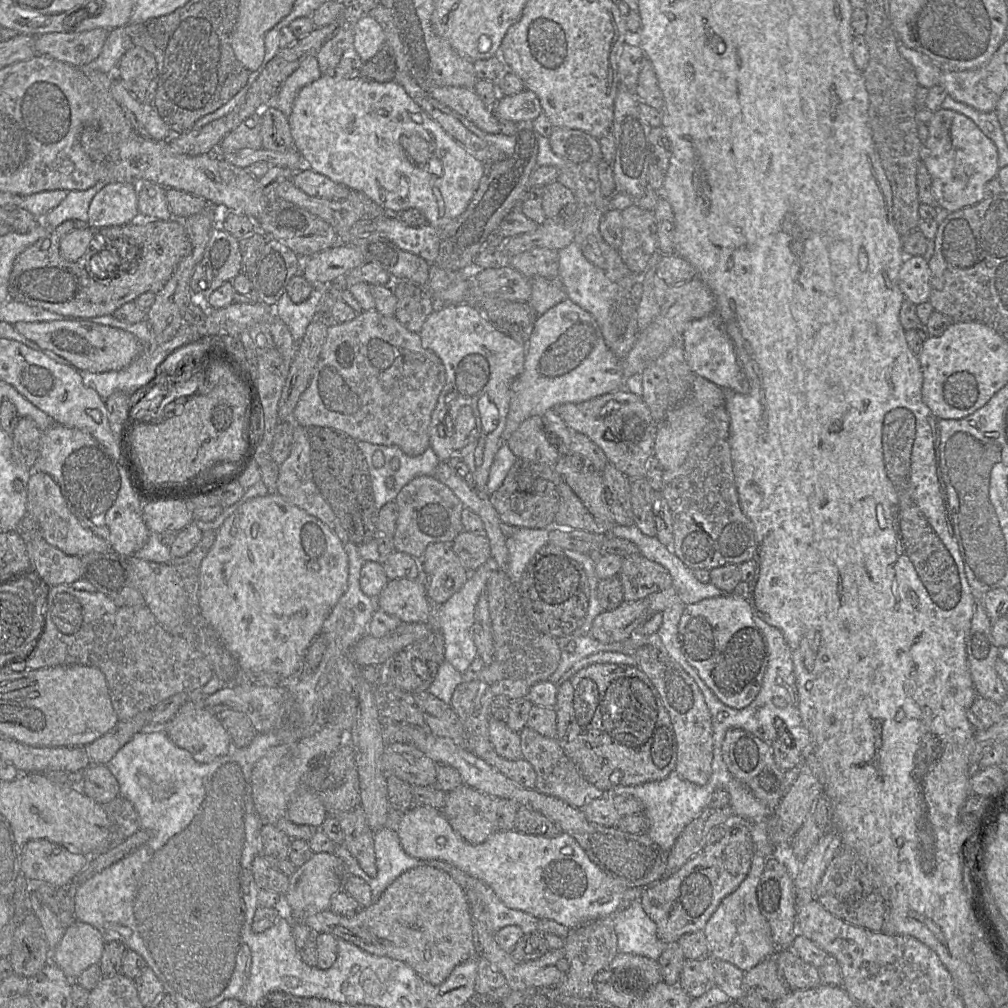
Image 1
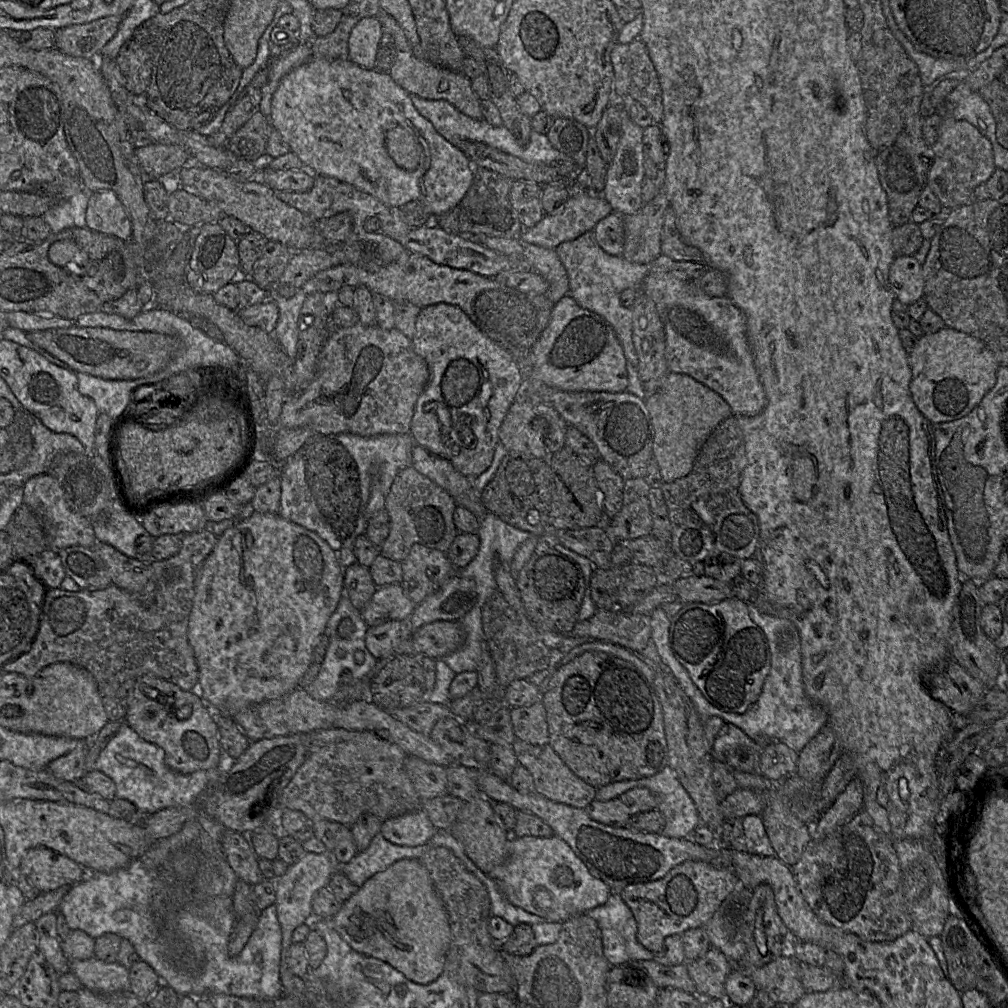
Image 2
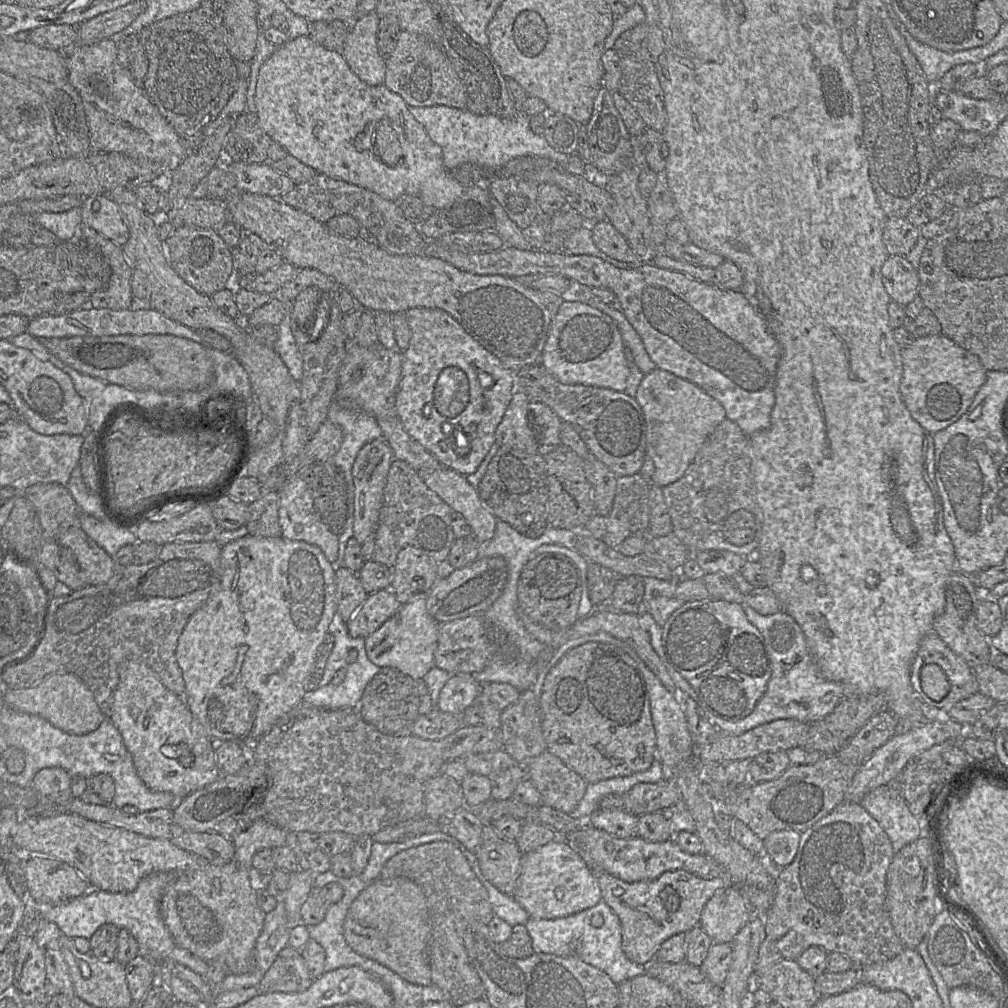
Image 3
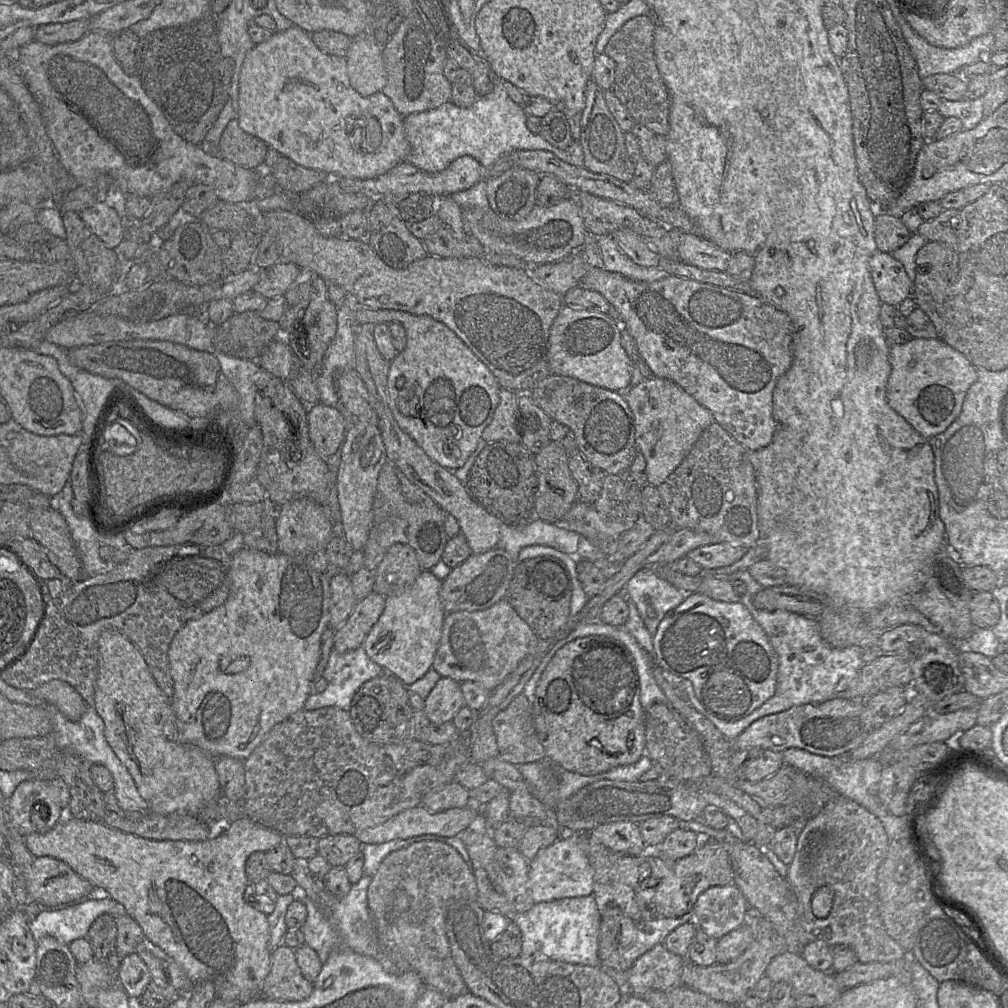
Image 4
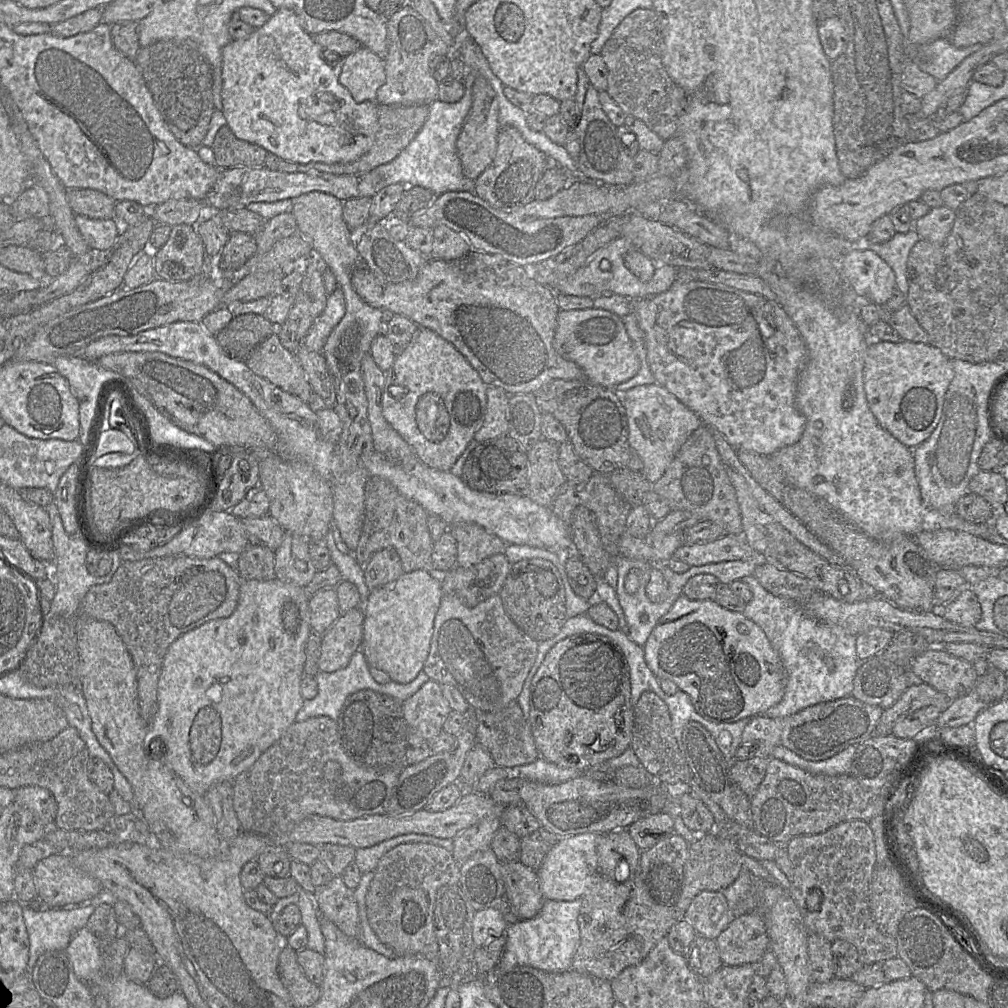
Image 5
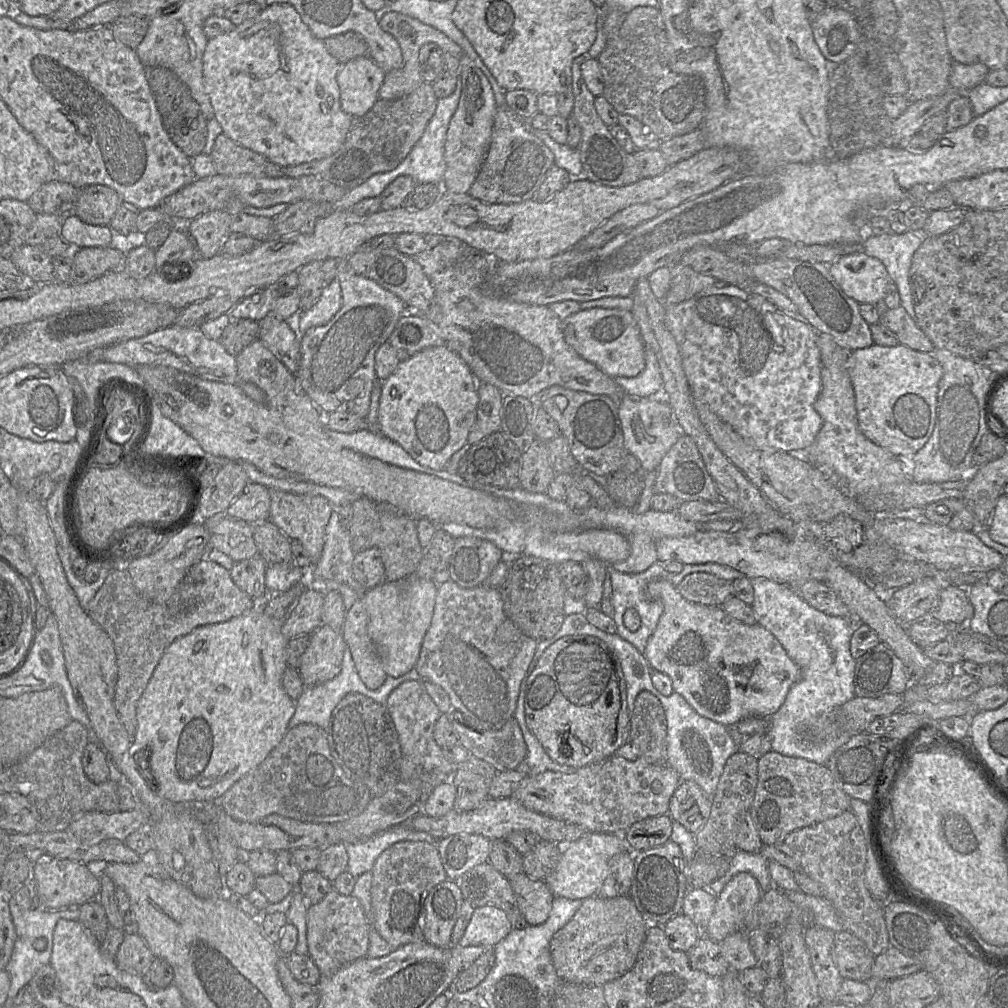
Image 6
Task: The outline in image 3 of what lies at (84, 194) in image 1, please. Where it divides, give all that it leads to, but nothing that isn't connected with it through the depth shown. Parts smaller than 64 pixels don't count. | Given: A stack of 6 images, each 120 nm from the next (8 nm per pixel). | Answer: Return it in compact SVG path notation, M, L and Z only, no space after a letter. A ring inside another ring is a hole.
M75 207L60 213L40 213L35 221L42 227L50 230L61 242L68 242L78 237L78 230L82 223L82 208Z

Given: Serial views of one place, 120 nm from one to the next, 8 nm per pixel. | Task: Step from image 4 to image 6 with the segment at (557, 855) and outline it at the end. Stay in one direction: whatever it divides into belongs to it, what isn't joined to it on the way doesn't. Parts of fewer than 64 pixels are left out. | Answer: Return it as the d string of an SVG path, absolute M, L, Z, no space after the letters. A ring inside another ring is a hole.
M586 832L579 839L562 846L554 871L544 881L555 897L570 900L589 898L596 895L605 879L609 860L625 850L631 849L619 834Z

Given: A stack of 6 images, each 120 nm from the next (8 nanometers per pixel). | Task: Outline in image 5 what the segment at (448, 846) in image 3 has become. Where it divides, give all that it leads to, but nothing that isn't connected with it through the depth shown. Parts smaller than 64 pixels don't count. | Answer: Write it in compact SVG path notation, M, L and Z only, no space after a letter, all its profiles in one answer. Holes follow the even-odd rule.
M401 844L388 851L379 860L366 895L368 922L378 939L391 947L397 956L420 956L435 963L442 971L434 927L434 904L441 887L459 884L460 872L461 865L454 860L452 853L433 844Z

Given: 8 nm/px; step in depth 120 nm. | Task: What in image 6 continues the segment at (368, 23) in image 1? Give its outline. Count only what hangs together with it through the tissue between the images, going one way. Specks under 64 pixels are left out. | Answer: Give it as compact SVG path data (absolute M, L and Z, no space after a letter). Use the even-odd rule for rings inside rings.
M360 56L341 66L337 75L342 110L353 118L363 117L379 99L379 90L386 73L370 56Z

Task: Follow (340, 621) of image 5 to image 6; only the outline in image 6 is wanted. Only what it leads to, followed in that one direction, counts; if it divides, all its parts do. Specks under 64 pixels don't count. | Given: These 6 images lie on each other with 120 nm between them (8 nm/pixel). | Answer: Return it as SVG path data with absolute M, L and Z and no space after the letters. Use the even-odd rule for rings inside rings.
M321 625L311 633L308 647L297 668L304 686L315 686L337 676L346 647L341 631L329 626Z

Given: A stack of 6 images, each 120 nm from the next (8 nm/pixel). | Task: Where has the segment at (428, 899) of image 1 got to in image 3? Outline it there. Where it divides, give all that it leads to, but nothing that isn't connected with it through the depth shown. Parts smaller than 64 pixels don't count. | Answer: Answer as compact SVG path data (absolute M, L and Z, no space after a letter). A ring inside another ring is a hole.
M405 877L377 878L369 883L351 904L344 921L345 940L356 953L379 962L402 979L419 986L432 984L427 955L428 935L429 921L425 895L417 884Z

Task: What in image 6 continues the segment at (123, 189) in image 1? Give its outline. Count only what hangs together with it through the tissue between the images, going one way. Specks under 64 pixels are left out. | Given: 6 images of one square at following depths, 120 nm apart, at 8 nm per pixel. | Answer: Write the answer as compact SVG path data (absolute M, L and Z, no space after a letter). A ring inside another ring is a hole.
M73 213L63 217L60 236L75 248L109 247L112 240L109 226L87 224Z

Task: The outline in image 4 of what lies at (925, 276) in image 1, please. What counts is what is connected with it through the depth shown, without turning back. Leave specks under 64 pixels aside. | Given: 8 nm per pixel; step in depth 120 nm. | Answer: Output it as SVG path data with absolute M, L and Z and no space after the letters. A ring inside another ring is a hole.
M876 251L869 259L869 270L882 303L899 306L910 296L913 282L903 264L891 254Z

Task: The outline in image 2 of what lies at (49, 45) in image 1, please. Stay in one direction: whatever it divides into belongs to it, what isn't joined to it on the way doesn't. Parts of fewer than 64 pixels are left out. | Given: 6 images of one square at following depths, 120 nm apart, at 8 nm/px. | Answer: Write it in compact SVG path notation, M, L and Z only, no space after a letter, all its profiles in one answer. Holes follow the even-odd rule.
M109 16L55 31L55 48L66 55L92 59L118 31L122 16Z

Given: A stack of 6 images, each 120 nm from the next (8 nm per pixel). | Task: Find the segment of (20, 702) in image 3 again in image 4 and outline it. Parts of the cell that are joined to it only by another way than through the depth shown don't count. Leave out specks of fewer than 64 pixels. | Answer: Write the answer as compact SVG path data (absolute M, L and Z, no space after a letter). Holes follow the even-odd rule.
M51 680L27 692L55 706L65 717L74 722L81 719L88 707L75 688L61 680Z

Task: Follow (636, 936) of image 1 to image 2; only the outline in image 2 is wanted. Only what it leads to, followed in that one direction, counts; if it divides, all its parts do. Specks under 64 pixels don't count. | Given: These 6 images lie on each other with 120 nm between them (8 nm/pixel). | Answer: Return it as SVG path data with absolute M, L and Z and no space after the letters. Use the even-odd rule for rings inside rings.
M619 894L586 913L593 918L602 934L603 954L611 966L632 961L654 960L655 954L637 940L637 924L633 913Z

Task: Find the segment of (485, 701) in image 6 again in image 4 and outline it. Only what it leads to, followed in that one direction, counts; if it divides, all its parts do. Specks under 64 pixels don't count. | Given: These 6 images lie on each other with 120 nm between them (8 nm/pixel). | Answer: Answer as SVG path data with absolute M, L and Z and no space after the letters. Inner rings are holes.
M506 598L484 610L447 613L432 668L441 677L475 682L491 692L517 668L538 640Z

